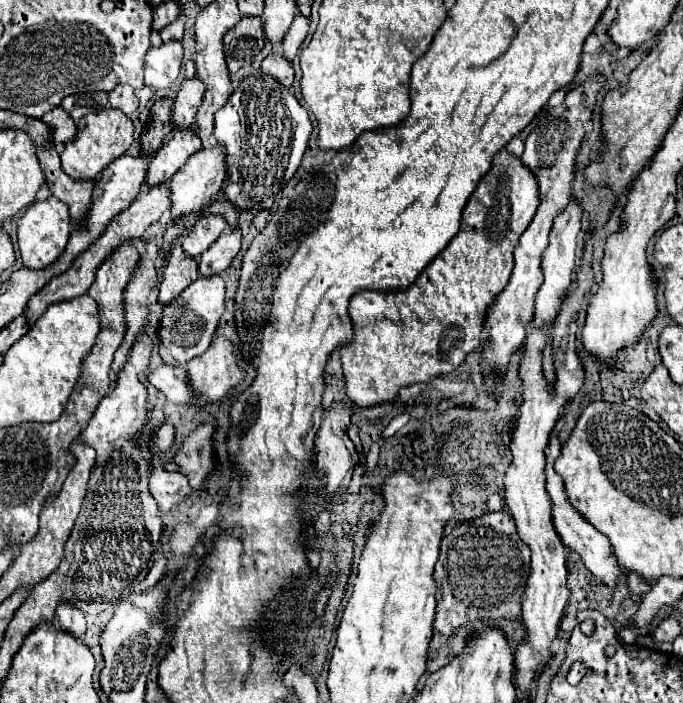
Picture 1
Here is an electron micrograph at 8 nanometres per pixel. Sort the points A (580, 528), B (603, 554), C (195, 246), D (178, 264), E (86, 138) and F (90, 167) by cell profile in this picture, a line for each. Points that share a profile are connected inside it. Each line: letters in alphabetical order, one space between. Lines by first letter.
A B
C
D
E F

